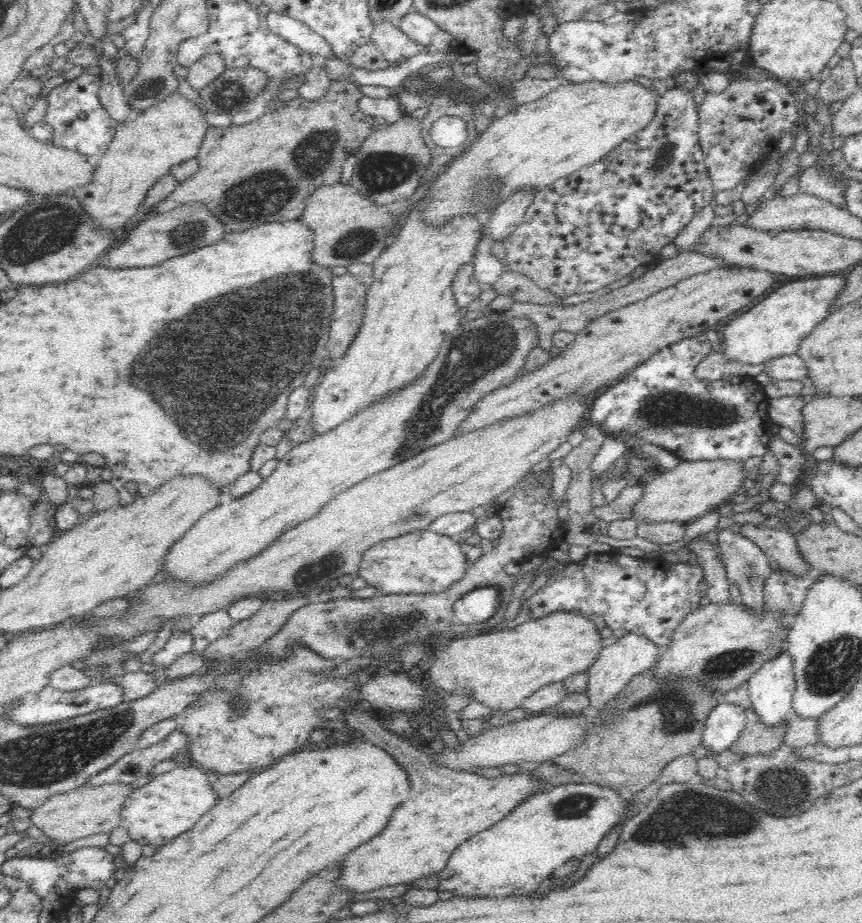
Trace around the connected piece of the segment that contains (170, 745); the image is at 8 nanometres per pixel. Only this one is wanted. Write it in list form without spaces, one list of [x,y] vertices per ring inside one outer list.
[[[180,729],[172,731],[162,742],[140,748],[120,758],[119,762],[112,764],[107,770],[94,774],[86,780],[86,785],[103,785],[108,783],[131,783],[143,776],[148,775],[151,770],[163,760],[170,759],[173,754],[184,753],[188,747],[188,737]]]

